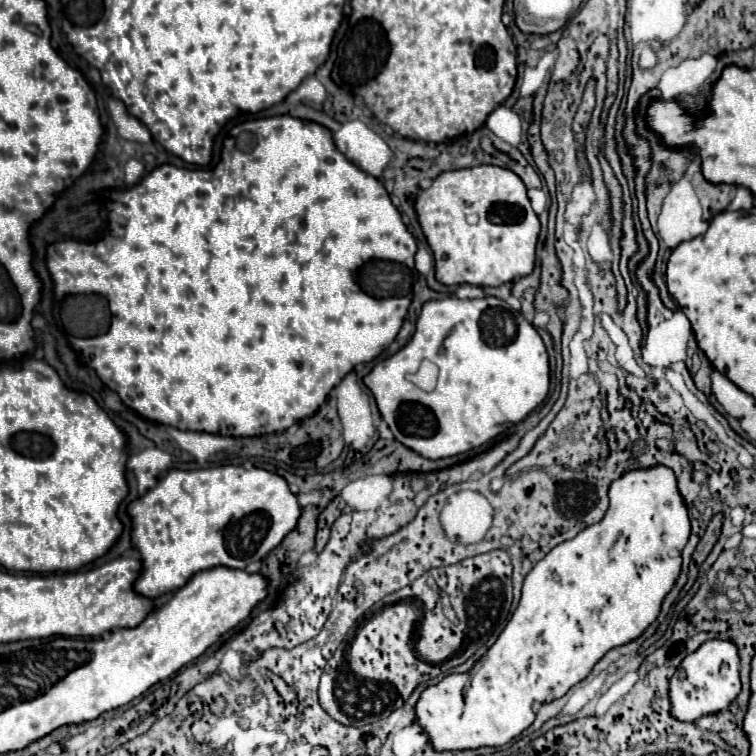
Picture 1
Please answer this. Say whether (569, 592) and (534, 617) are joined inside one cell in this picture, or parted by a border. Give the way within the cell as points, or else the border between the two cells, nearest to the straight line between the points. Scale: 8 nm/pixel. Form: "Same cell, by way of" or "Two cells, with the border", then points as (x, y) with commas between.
Same cell, by way of (553, 605)

